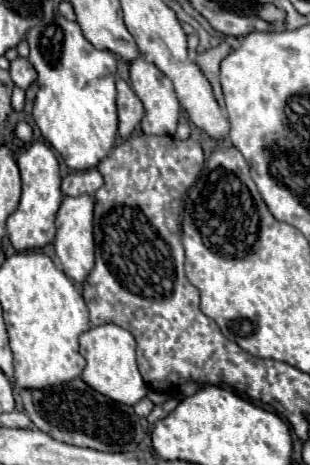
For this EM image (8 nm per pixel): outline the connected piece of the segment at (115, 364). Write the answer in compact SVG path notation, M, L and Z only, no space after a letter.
M106 323L98 327L90 327L80 335L80 355L86 359L86 367L82 371L82 379L94 387L98 393L106 395L108 399L114 399L118 403L134 405L142 397L146 397L146 383L142 381L142 375L136 365L136 341L130 331Z

